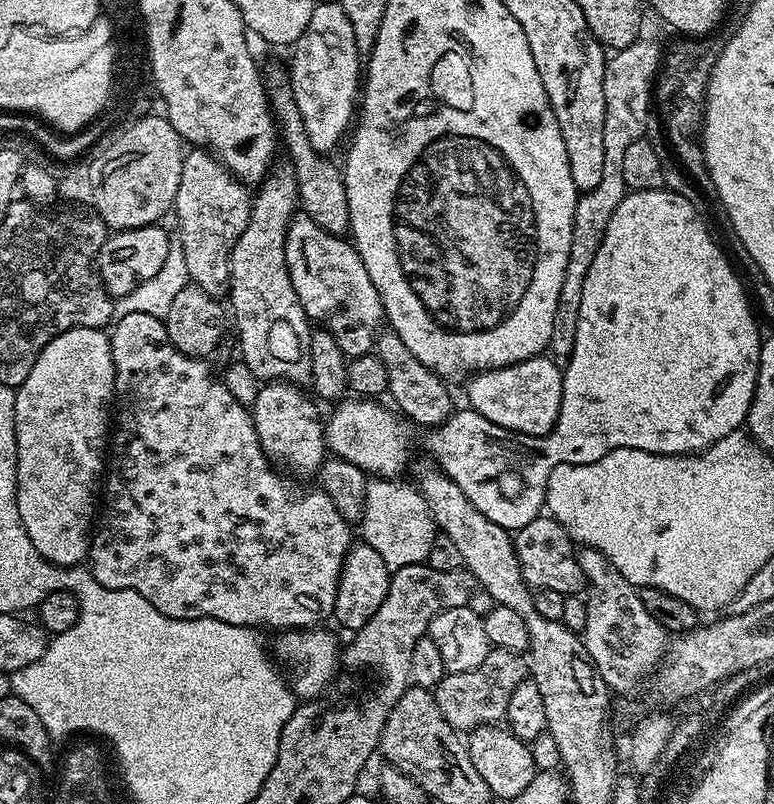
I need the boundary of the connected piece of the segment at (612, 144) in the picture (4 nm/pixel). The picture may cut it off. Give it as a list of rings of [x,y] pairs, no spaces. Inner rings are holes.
[[[637,41],[628,48],[613,51],[604,66],[604,89],[606,90],[606,118],[602,122],[604,143],[604,166],[602,182],[594,190],[579,193],[574,206],[574,230],[570,234],[570,258],[566,262],[566,278],[562,278],[562,294],[558,294],[558,310],[554,310],[554,334],[550,334],[548,348],[556,358],[566,358],[574,350],[574,334],[578,334],[578,306],[582,302],[582,282],[586,282],[586,270],[598,254],[598,246],[604,237],[618,202],[626,194],[622,178],[622,161],[627,148],[645,139],[646,122],[650,115],[648,103],[654,100],[656,73],[660,67],[660,48],[654,44]]]

